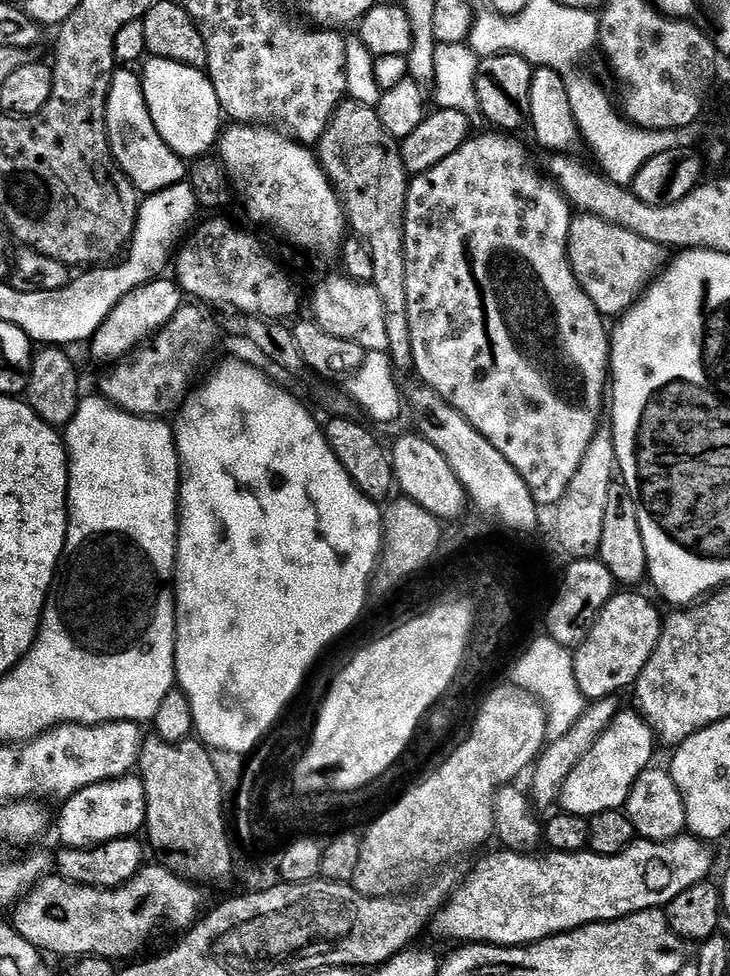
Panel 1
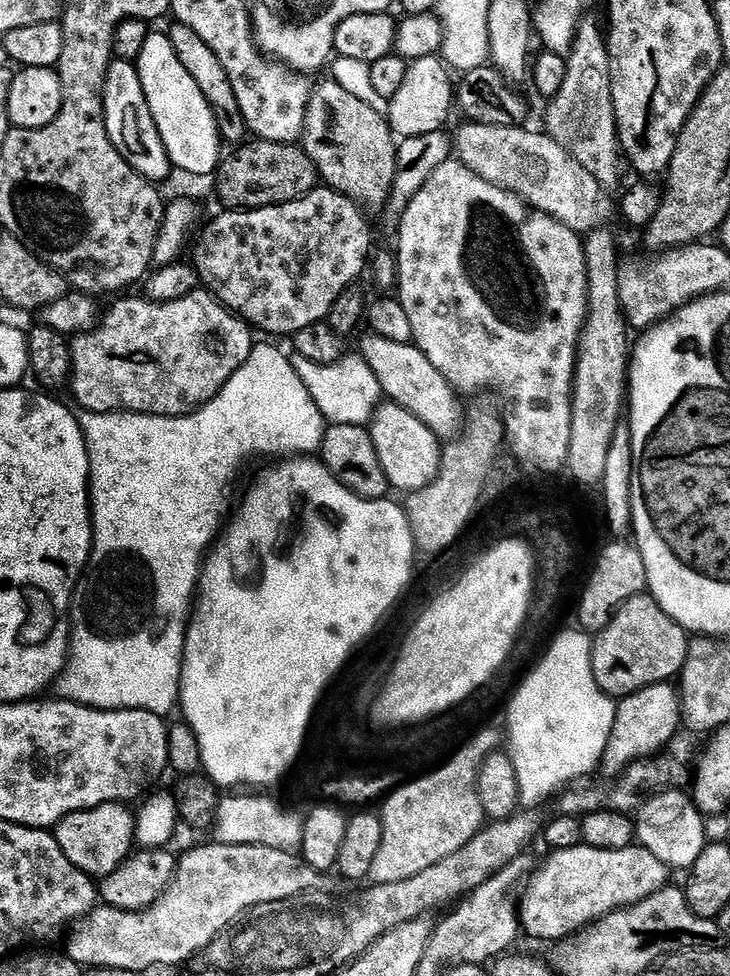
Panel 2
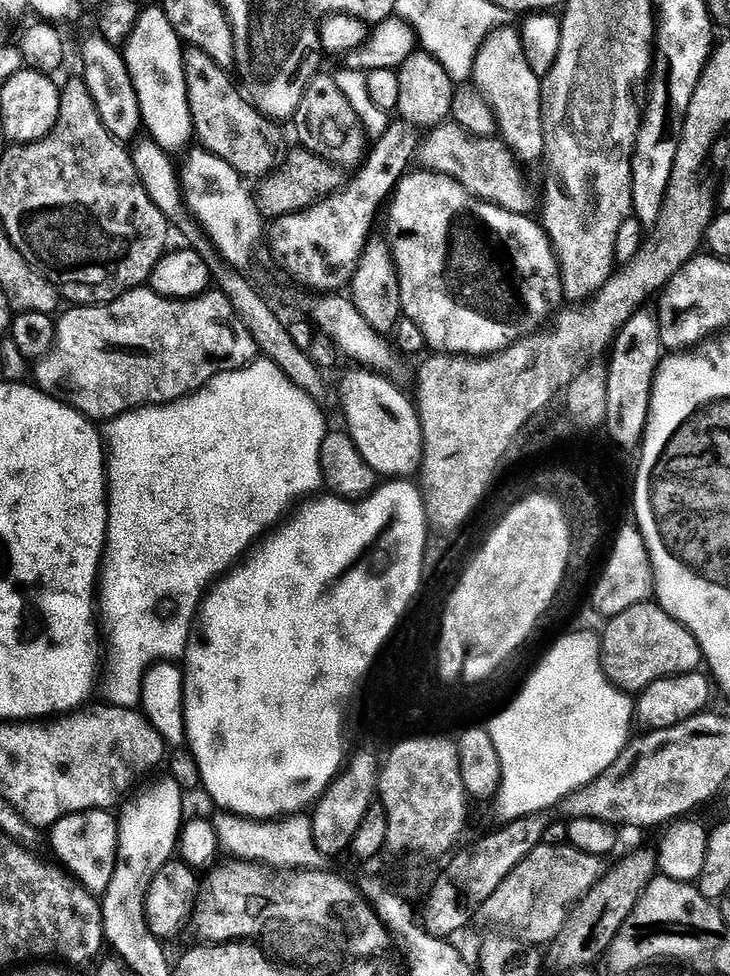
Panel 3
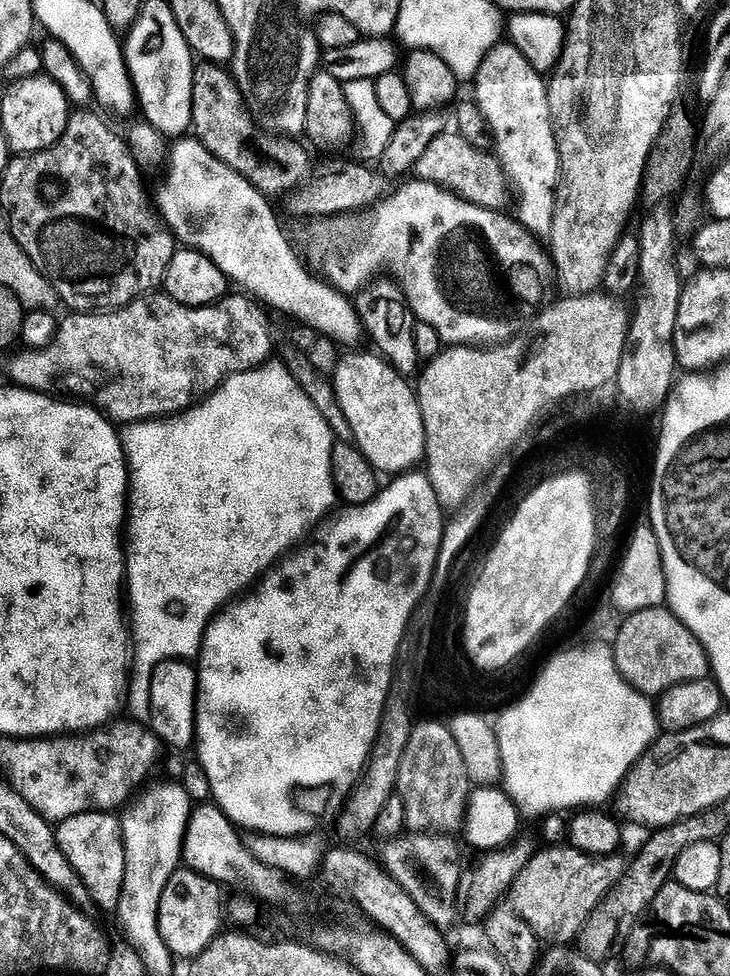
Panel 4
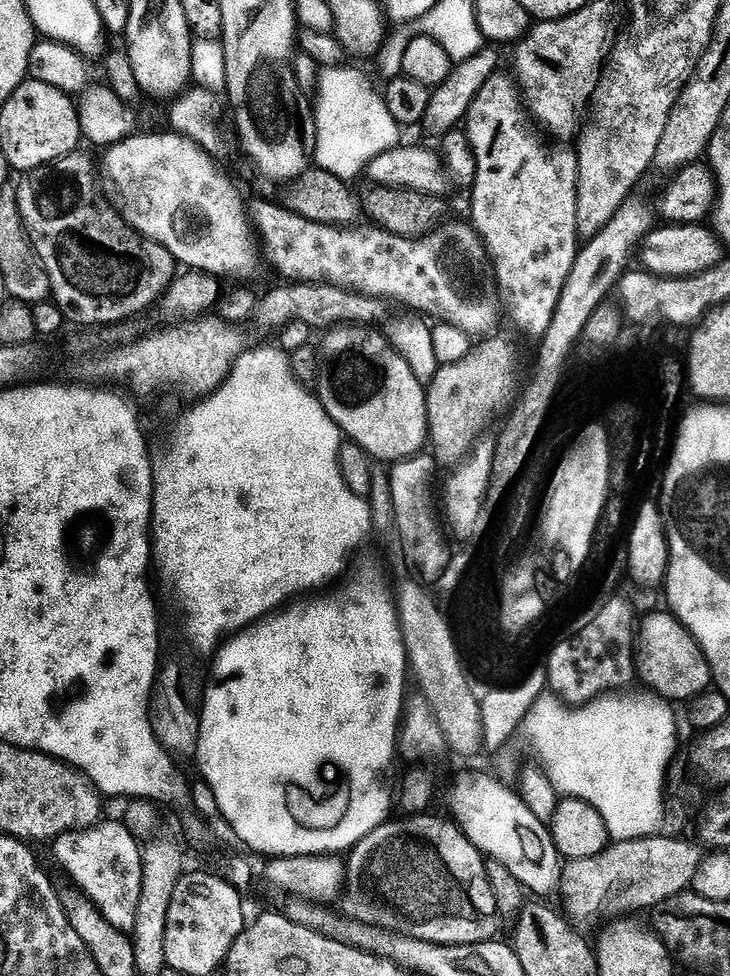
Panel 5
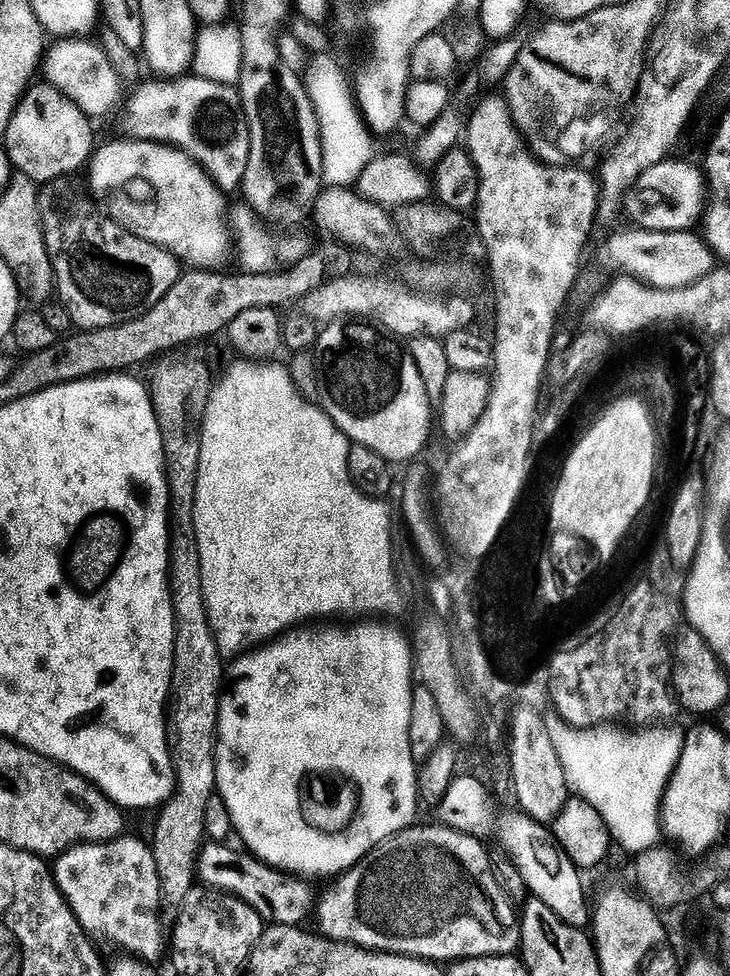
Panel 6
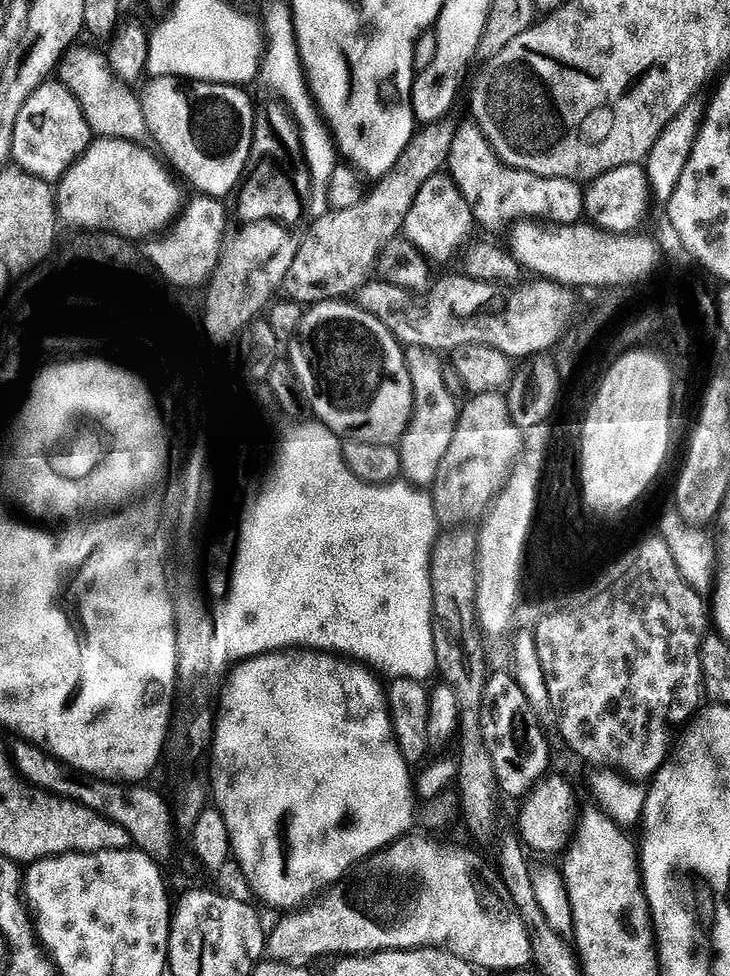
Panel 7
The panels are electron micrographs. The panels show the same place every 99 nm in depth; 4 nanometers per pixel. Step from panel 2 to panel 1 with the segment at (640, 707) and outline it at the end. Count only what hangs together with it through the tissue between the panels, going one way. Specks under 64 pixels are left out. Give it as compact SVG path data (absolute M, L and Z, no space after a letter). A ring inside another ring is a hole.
M631 711L620 712L613 720L611 717L607 727L593 739L590 751L580 759L578 766L574 766L574 770L570 770L570 774L560 791L558 804L563 811L569 812L571 816L591 818L594 815L602 814L603 811L623 809L627 805L628 795L634 782L653 763L652 751L655 750L656 744L658 745L658 737L639 711Z

